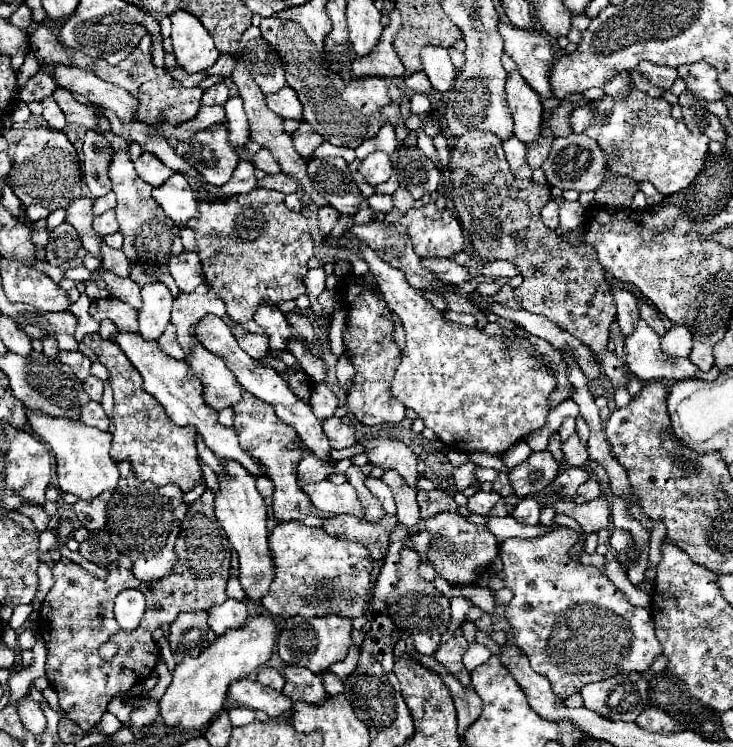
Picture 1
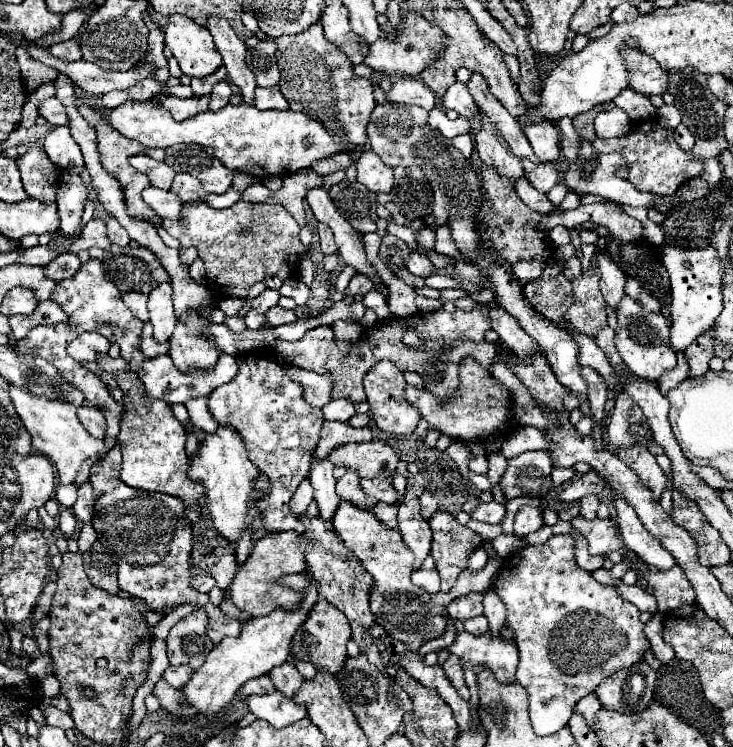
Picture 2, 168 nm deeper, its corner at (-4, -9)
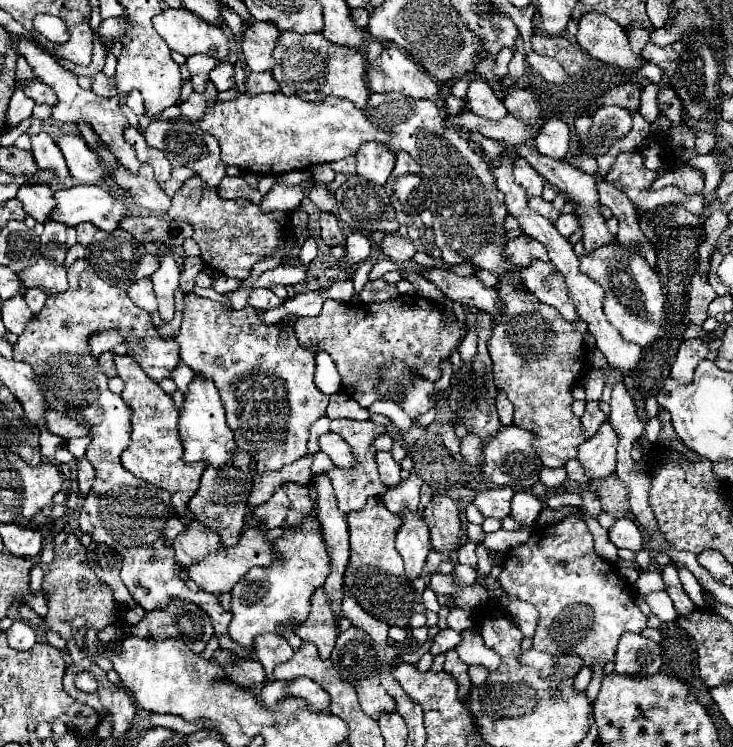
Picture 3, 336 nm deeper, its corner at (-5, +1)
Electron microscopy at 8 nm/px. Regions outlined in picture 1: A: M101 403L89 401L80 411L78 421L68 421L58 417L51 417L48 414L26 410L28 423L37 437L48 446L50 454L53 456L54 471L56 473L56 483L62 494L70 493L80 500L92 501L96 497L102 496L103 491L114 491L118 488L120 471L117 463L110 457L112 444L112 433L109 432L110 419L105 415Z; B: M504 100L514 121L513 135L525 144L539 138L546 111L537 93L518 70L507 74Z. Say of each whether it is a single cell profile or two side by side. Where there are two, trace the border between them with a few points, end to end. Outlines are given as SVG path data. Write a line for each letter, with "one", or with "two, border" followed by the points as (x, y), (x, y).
A: two, border (78, 421), (80, 420), (87, 425), (108, 432)
B: one

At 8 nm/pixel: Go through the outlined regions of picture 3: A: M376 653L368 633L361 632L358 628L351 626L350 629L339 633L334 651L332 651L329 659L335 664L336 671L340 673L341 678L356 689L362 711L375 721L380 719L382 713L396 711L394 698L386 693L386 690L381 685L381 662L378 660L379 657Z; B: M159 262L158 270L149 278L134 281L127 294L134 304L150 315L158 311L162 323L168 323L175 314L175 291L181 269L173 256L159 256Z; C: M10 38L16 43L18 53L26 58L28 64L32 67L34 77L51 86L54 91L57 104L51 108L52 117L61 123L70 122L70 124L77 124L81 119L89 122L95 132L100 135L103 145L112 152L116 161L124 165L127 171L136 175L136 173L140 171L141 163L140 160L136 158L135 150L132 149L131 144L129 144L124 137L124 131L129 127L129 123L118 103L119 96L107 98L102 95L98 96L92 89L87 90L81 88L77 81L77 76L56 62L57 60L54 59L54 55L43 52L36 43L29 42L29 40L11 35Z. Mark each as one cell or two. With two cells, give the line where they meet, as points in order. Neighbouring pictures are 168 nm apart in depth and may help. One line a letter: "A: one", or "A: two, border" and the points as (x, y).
A: one
B: two, border (149, 277), (156, 299), (157, 310)
C: one

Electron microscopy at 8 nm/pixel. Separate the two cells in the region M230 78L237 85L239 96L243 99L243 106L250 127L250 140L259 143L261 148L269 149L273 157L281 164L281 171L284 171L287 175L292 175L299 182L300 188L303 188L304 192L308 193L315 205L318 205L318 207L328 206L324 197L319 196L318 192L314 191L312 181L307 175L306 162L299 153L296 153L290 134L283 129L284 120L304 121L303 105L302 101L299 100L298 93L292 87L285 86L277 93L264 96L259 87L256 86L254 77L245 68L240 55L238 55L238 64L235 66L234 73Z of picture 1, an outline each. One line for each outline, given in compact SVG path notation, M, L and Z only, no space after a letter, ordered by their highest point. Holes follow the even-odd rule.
M238 55L238 64L235 66L234 73L232 73L230 78L233 80L233 83L237 85L239 96L243 99L243 106L250 127L250 140L259 143L261 148L269 149L273 157L281 164L281 171L284 171L287 175L292 175L295 180L299 182L300 188L303 188L304 192L308 193L308 196L311 197L315 205L318 205L318 207L328 206L324 197L319 196L318 192L314 191L312 181L307 175L306 162L304 158L301 158L299 153L296 153L292 145L290 134L283 129L284 118L277 116L269 109L265 101L265 96L260 92L259 87L256 86L254 77L247 71L247 68L245 68L240 55Z
M285 86L277 93L266 95L265 101L272 113L284 120L304 121L302 101L292 87Z

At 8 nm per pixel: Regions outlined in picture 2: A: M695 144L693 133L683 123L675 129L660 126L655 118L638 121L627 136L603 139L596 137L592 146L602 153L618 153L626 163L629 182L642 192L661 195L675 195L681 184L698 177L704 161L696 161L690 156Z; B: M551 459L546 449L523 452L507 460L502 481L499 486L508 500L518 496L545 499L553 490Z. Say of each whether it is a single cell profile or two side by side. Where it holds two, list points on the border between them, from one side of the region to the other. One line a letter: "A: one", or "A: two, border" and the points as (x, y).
A: two, border (674, 129), (674, 141), (682, 149), (689, 151)
B: one

